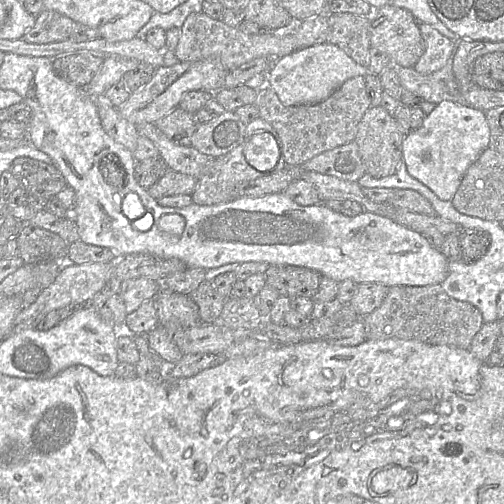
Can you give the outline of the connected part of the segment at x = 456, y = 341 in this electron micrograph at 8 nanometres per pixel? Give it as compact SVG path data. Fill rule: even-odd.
M440 284L392 286L377 309L359 318L364 321L366 340L398 338L461 349L470 348L473 337L484 324L477 307L450 297Z

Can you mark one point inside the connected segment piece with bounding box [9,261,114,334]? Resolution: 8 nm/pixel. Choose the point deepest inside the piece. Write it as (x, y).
(75, 284)

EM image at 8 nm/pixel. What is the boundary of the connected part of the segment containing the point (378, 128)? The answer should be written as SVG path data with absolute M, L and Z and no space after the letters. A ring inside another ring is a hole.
M382 106L369 108L355 138L366 173L374 178L392 175L402 161L404 136L395 116Z

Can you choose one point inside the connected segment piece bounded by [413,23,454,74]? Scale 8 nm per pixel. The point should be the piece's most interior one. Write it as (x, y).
(438, 48)

